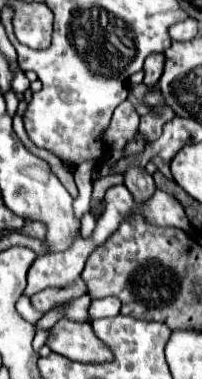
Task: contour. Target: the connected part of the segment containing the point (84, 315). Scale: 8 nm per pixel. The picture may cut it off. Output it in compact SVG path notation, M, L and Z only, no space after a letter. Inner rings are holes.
M82 295L78 299L70 299L64 303L66 307L66 317L72 319L72 321L90 321L88 317L88 307L90 307L90 295Z

